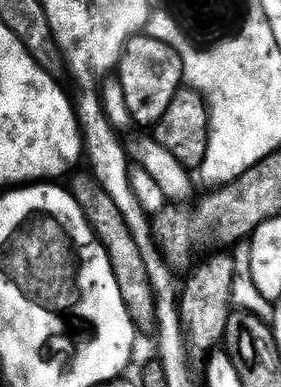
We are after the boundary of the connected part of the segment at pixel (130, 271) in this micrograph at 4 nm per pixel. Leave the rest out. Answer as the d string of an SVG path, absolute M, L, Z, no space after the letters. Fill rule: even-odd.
M81 170L68 176L67 189L75 197L79 207L88 212L87 221L109 254L115 280L118 281L122 290L123 301L129 310L129 316L133 318L133 322L137 324L138 328L145 329L148 323L150 326L154 322L155 300L139 249L123 221L119 209L116 208L115 201L111 201L111 197L107 197L107 189L103 189L103 185L99 185L99 181L88 170Z

